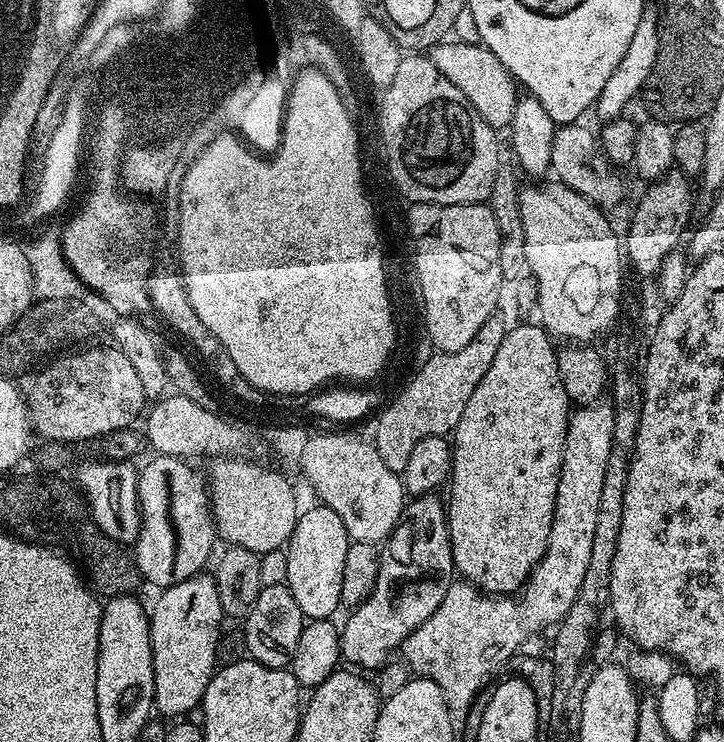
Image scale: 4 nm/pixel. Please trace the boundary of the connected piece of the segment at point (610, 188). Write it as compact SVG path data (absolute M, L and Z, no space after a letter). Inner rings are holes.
M584 122L561 124L557 127L554 134L550 172L559 183L565 184L570 190L574 190L578 194L582 194L601 209L609 210L608 208L612 208L624 200L623 178L616 173L619 171L608 161L597 133L591 132L584 125Z

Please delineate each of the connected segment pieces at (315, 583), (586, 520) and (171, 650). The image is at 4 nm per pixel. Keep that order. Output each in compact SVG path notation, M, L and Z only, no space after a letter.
M323 506L308 508L299 513L286 551L286 574L288 589L294 594L294 602L309 620L327 620L335 617L336 608L341 607L342 566L346 566L346 550L350 543L348 531L334 514L334 510Z
M597 402L577 407L568 418L546 554L529 576L523 591L515 599L501 598L481 592L463 578L453 579L430 618L405 638L403 663L417 677L433 680L453 713L467 713L479 692L489 687L488 679L515 652L519 653L532 636L543 633L547 624L559 624L566 610L574 606L574 598L578 598L578 590L582 590L582 578L586 578L586 566L590 566L590 546L598 522L598 498L602 498L602 478L606 478L606 462L610 462L613 442L614 410L611 403Z
M208 574L186 578L186 582L167 587L159 595L156 605L150 608L156 691L154 708L161 717L184 718L187 712L201 707L206 686L210 686L212 674L217 671L220 623L225 623L226 617L222 602L218 602L218 586Z

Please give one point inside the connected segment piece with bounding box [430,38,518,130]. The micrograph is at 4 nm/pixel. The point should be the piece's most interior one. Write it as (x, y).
(488, 86)

